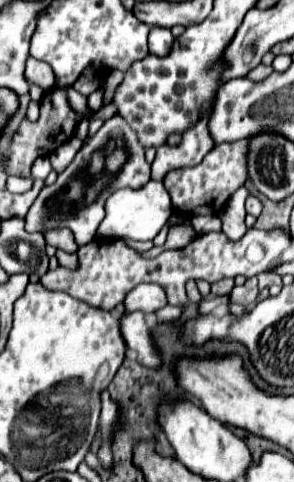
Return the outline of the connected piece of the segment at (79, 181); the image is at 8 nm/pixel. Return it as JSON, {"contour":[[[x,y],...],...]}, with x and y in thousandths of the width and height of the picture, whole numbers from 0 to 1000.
{"contour":[[[388,239],[361,247],[354,259],[299,288],[299,297],[265,313],[252,334],[197,363],[184,384],[143,392],[109,429],[95,434],[82,459],[95,483],[156,483],[156,475],[231,471],[265,508],[293,508],[327,492],[327,475],[347,463],[347,421],[388,396],[415,388],[476,392],[510,376],[510,342],[490,330],[483,297],[469,280],[415,243]]]}

